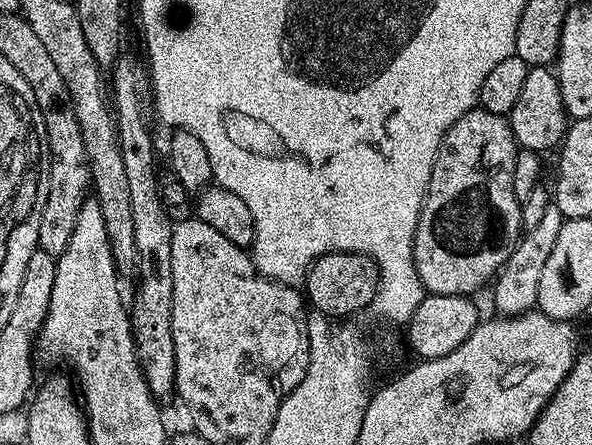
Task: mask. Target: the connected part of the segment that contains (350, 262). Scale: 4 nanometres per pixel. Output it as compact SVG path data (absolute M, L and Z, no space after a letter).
M331 252L319 256L313 262L303 283L303 294L310 307L318 310L318 315L329 320L345 320L349 314L357 314L364 306L372 307L377 296L379 268L377 262L366 254L355 252Z

